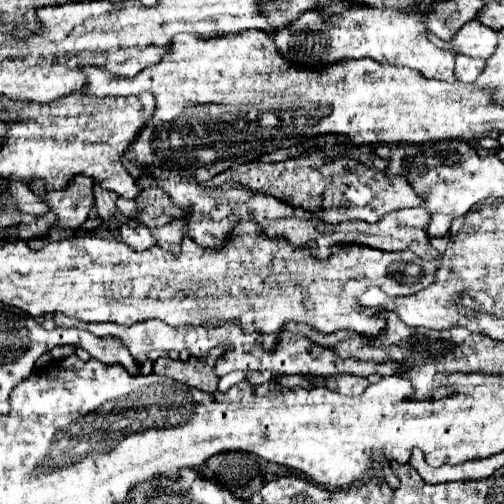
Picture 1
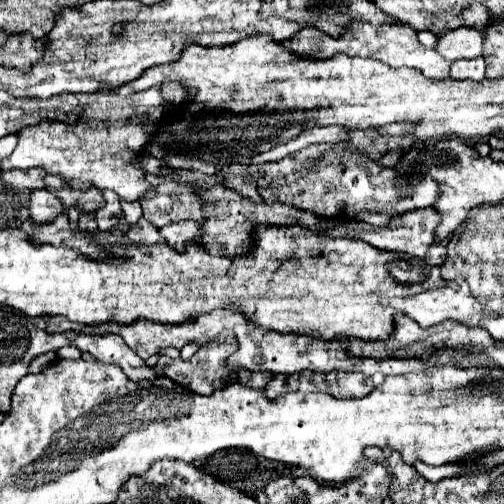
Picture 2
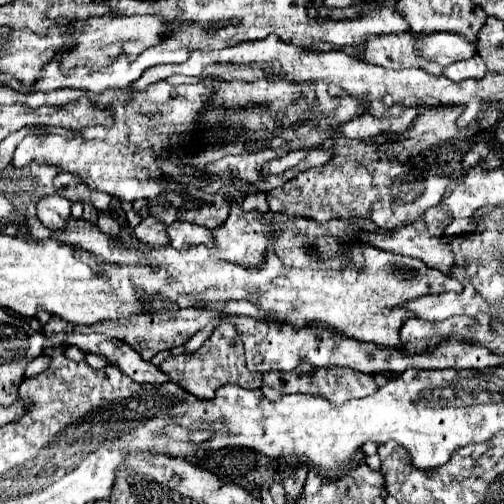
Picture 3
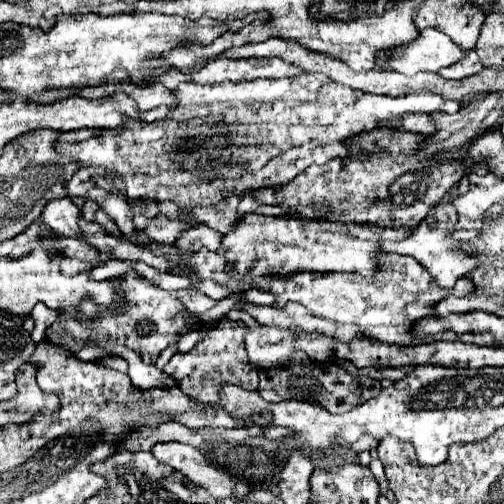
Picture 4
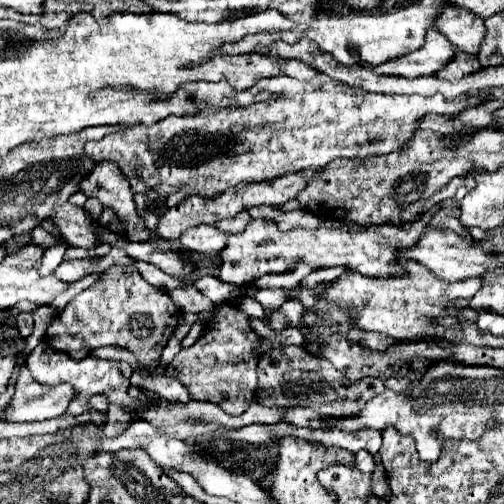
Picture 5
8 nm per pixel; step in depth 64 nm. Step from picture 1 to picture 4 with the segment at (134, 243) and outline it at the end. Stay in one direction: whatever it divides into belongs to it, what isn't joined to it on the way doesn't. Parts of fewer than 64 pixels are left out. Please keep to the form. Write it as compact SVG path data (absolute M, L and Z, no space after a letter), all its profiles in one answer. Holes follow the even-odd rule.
M158 214L154 216L148 226L142 230L152 242L158 242L158 244L174 244L176 236L180 230L188 228L188 226L194 226L196 222L188 222L188 220L168 220L164 214Z

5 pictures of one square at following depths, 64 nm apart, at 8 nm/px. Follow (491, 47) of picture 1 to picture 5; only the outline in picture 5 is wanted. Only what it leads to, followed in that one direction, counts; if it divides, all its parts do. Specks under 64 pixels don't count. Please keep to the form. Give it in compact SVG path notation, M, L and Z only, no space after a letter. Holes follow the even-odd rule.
M428 30L426 40L418 50L408 52L400 58L392 58L386 64L374 68L374 72L396 74L404 78L430 76L430 74L436 74L442 66L446 66L450 60L454 60L454 56L456 52L454 52L454 46L448 42L448 38L444 38L438 30Z

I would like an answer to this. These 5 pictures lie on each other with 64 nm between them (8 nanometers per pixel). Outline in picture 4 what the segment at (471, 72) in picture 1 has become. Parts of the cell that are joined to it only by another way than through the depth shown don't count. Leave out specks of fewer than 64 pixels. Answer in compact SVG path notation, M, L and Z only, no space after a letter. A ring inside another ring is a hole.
M468 50L468 56L466 56L464 60L456 62L456 64L452 64L452 66L448 66L448 68L442 68L438 74L444 76L444 78L448 78L448 80L462 80L462 78L466 78L466 76L472 76L472 74L482 72L482 68L484 68L484 66L480 64L478 54L476 54L474 50Z

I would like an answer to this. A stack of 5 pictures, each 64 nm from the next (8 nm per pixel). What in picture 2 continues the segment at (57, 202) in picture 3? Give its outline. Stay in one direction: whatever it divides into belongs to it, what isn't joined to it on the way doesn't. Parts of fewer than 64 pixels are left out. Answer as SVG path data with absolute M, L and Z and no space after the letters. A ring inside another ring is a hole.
M38 188L28 194L28 212L30 218L34 218L34 222L50 222L60 212L64 212L64 208L58 198L54 198L44 188Z

